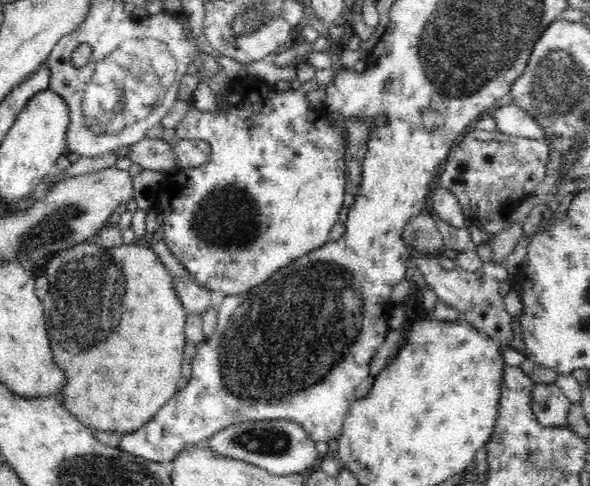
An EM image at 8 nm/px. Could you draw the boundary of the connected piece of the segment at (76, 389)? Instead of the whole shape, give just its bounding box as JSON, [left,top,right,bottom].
[42,241,187,434]

